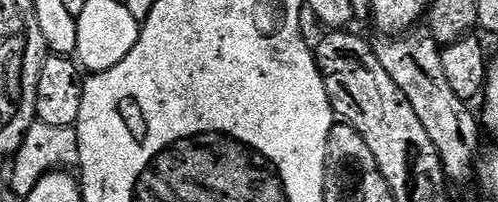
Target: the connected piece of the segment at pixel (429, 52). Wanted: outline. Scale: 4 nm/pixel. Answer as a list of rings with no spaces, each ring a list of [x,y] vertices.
[[[413,28],[403,34],[388,36],[385,42],[377,41],[374,49],[378,60],[382,60],[382,68],[386,68],[386,72],[390,72],[390,80],[402,88],[418,120],[422,120],[422,128],[426,128],[434,148],[438,148],[445,174],[453,183],[468,182],[474,178],[472,165],[480,150],[482,126],[477,115],[476,118],[472,115],[473,107],[454,96],[454,91],[450,89],[442,68],[442,48],[434,36],[430,36],[427,28]]]

